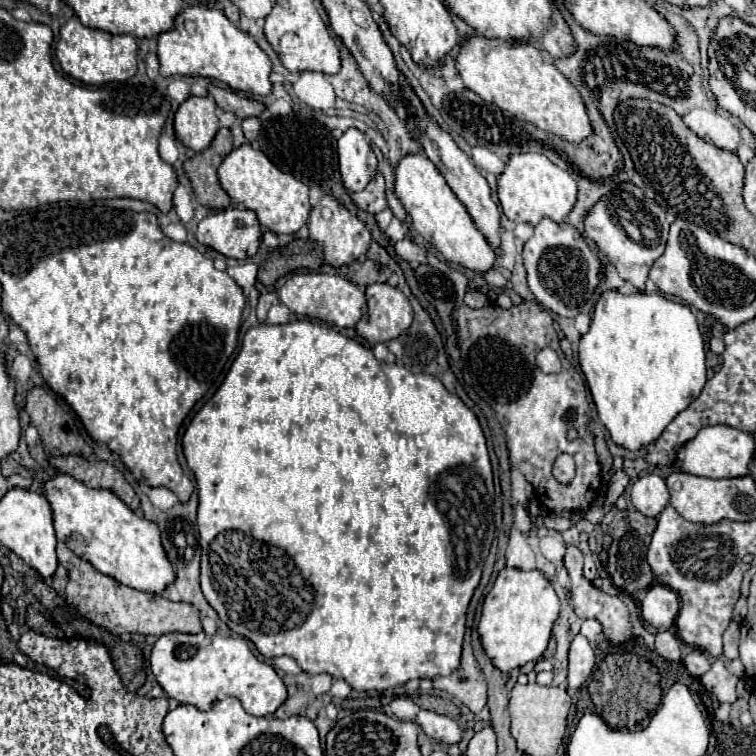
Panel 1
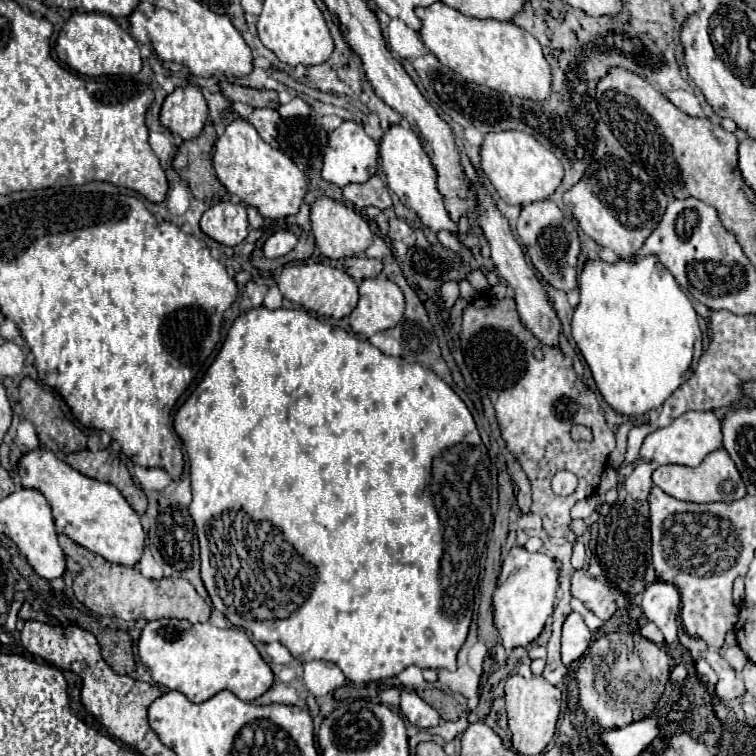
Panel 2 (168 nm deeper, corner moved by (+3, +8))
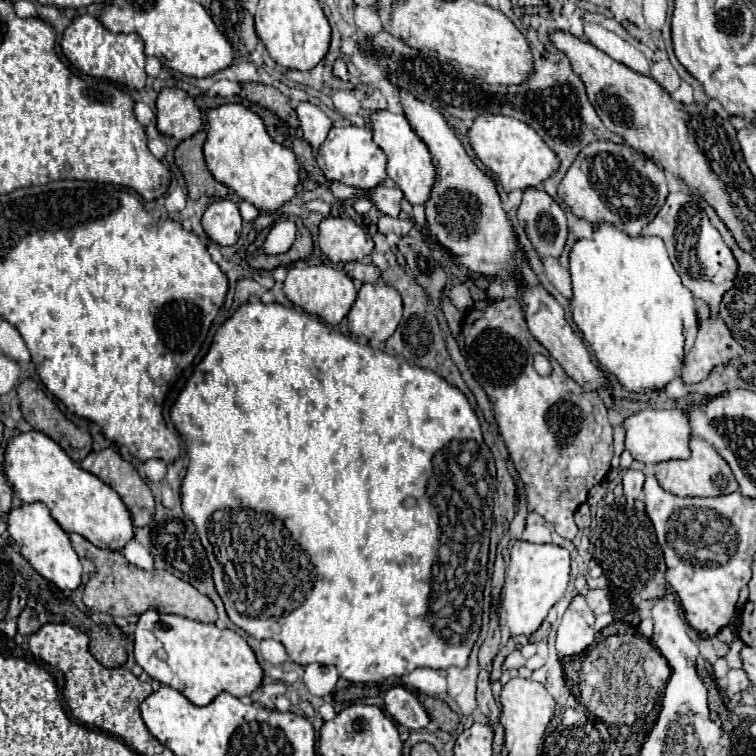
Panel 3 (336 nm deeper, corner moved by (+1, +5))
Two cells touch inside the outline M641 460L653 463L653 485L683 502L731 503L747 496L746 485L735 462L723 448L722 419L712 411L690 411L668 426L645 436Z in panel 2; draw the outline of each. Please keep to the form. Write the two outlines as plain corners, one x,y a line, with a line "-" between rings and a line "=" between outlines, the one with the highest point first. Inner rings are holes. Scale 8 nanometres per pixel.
690,411
677,416
668,426
645,436
640,448
641,460
657,465
700,466
708,453
723,448
722,419
712,411
=
724,448
708,453
702,464
695,468
675,464
657,465
652,474
652,481
653,485
661,488
672,498
695,504
731,503
747,496
746,485
744,485
740,471

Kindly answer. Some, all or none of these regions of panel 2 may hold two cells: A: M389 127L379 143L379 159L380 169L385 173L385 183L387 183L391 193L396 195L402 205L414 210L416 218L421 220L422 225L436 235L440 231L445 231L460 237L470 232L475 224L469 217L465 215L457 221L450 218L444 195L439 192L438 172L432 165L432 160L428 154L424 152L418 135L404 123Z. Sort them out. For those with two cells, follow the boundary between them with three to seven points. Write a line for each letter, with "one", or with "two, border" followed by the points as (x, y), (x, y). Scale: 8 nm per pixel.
A: one

